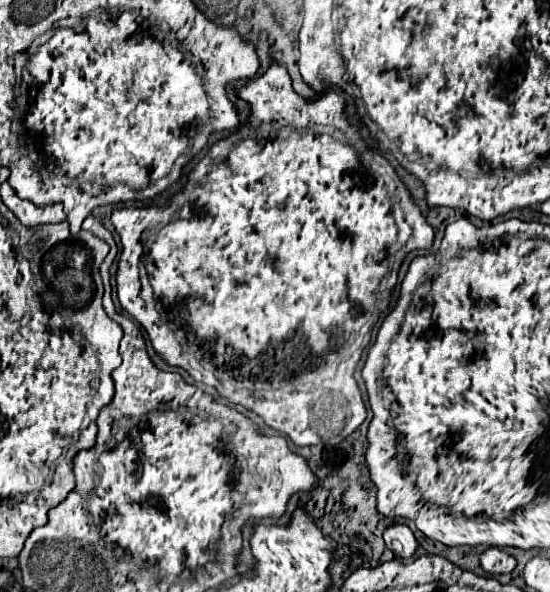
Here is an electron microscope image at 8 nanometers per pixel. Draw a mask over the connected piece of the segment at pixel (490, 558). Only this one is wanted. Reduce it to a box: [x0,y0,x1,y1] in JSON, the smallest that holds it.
[480,546,516,574]

